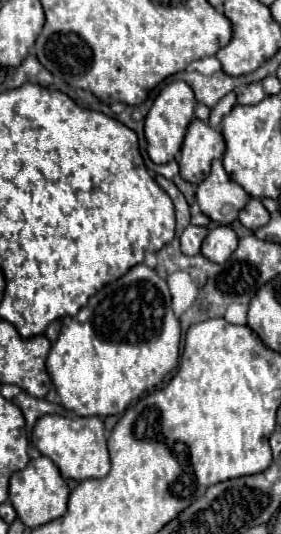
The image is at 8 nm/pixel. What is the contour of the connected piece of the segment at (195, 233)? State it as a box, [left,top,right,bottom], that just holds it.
[181,225,207,255]

